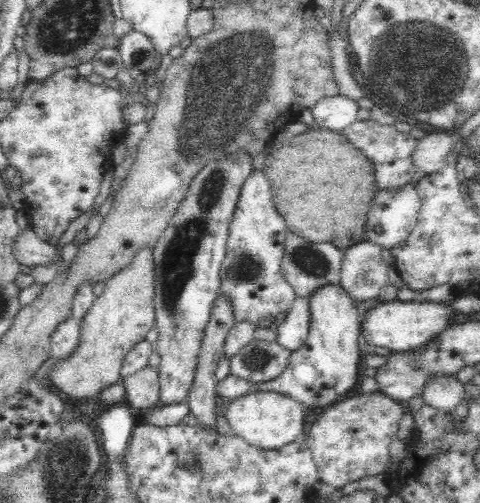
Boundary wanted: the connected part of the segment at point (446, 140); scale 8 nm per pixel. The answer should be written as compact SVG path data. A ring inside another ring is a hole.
M444 130L426 133L418 139L413 155L413 163L419 172L430 176L446 165L446 157L450 155L454 142L450 134Z

